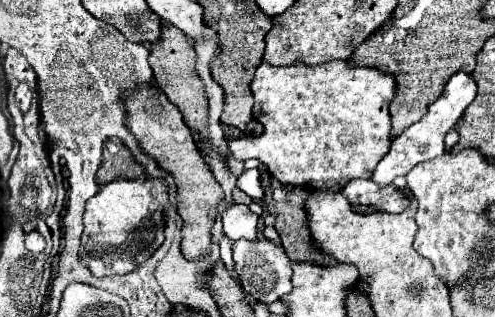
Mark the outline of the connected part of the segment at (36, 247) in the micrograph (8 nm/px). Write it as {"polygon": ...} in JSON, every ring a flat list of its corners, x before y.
{"polygon":[[36,231,30,232,25,239,25,247,33,252,40,253,44,250,45,240,44,238]]}

